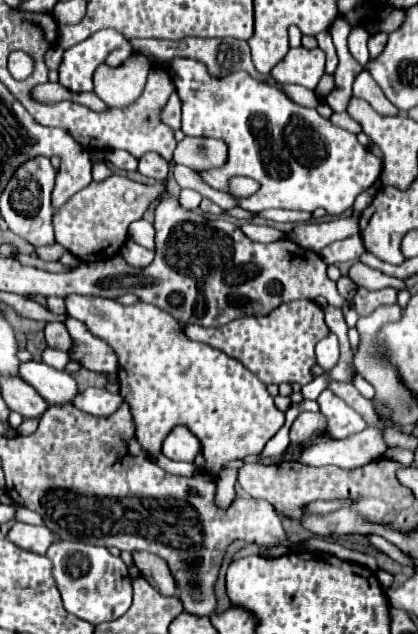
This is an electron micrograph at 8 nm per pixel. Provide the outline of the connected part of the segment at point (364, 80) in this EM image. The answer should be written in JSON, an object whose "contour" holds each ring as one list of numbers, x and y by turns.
{"contour":[[361,71,361,75,355,77,353,95,357,95,357,97,361,97,361,99,371,103,371,107,375,107,383,115,397,115,399,113,399,109,395,109,387,101,385,93,381,91,381,87,373,81,373,77,367,71]]}

